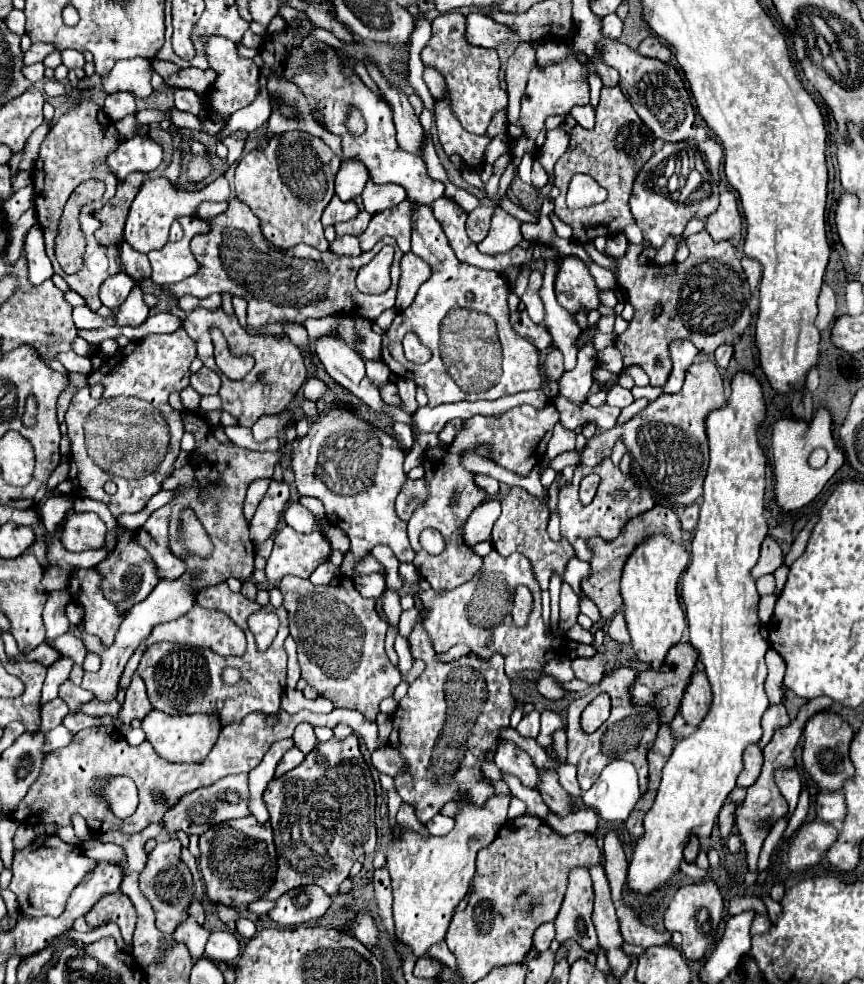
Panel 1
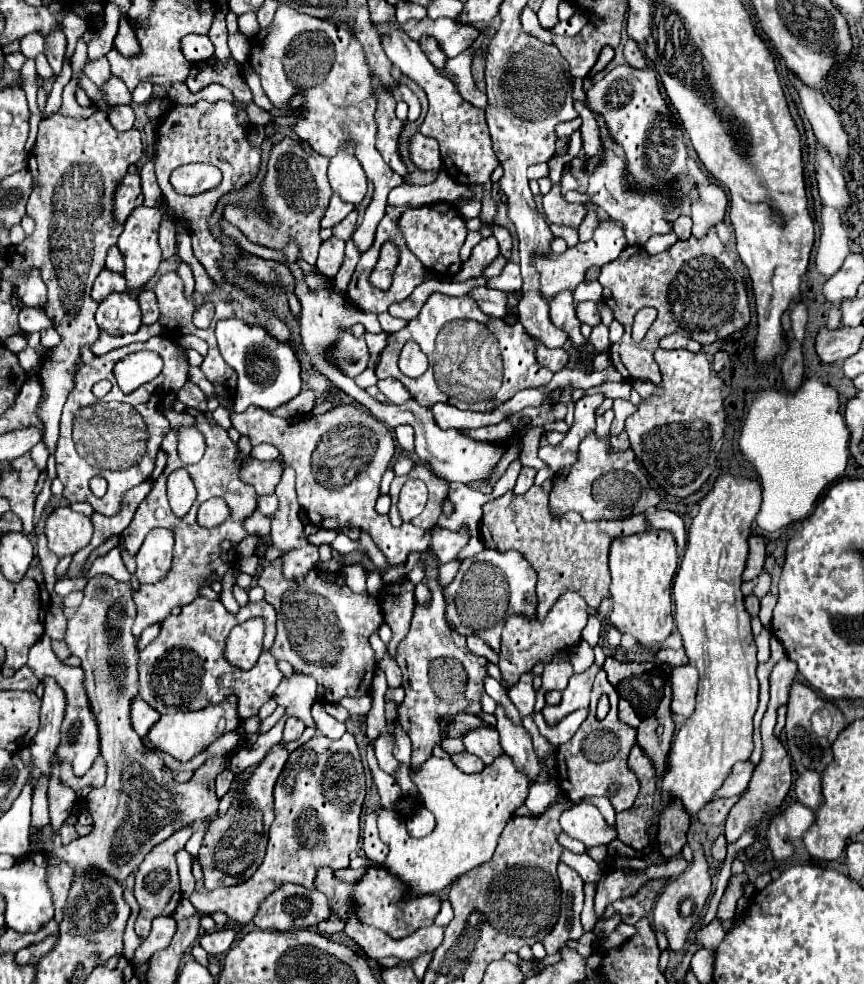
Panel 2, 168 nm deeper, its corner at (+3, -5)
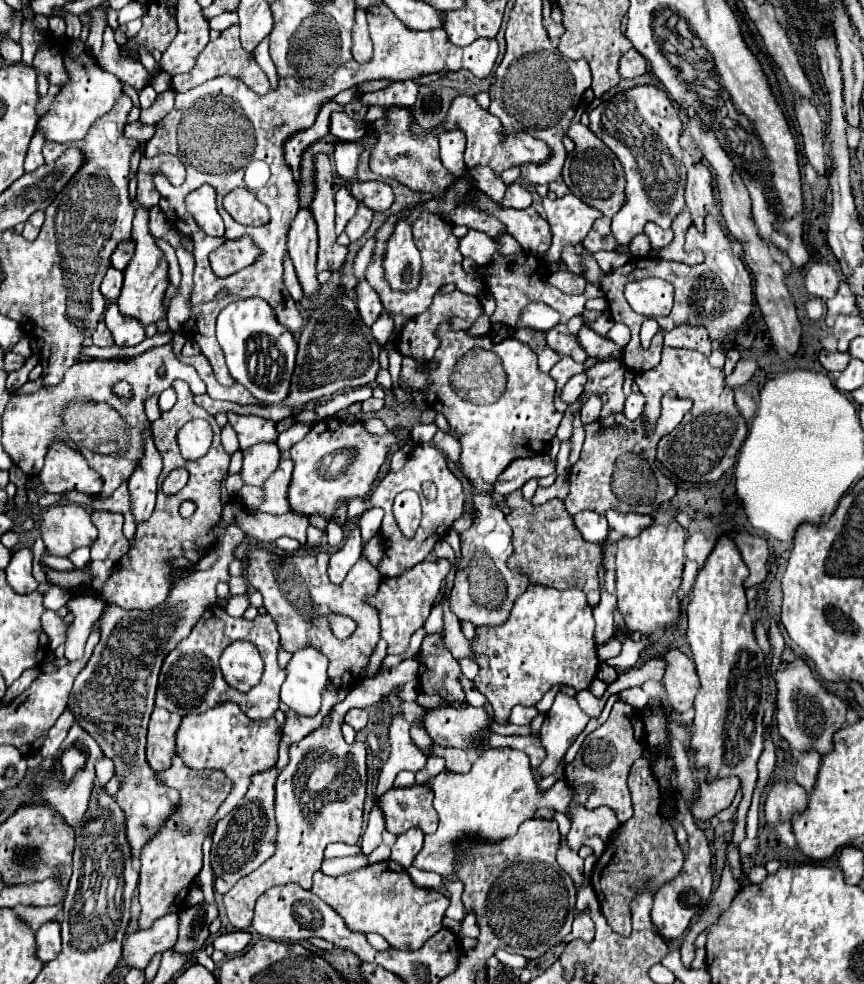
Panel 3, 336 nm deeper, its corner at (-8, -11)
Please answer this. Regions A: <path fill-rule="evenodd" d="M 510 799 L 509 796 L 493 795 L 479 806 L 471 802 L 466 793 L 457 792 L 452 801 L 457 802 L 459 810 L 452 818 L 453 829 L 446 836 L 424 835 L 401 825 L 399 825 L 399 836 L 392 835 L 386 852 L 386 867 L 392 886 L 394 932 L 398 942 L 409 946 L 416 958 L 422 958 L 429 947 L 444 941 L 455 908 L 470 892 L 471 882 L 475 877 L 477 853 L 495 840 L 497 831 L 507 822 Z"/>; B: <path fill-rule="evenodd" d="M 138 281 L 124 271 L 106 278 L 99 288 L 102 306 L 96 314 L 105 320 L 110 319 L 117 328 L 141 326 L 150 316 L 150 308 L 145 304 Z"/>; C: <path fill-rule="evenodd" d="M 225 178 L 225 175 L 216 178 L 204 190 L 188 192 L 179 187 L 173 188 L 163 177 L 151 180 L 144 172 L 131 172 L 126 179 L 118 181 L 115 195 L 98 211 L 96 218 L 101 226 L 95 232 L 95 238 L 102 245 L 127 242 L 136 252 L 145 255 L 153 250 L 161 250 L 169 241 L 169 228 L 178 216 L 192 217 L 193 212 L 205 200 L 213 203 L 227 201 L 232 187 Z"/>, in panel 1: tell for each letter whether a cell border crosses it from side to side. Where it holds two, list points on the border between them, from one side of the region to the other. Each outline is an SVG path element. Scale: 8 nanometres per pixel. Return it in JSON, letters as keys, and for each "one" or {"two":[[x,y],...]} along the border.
{"A":"one","B":{"two":[[138,285],[135,285],[130,290],[118,306],[109,308],[102,305]]},"C":{"two":[[146,177],[134,196],[126,215],[122,232],[124,241]]}}

